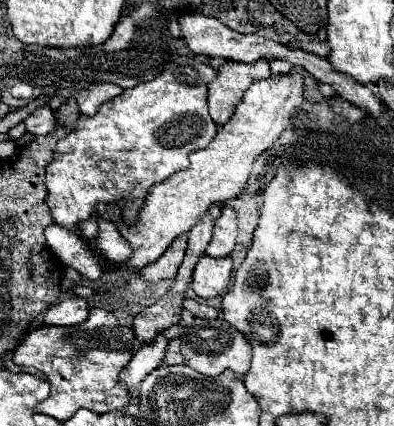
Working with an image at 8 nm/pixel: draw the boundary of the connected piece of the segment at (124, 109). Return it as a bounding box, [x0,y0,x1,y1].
[45,57,217,233]

